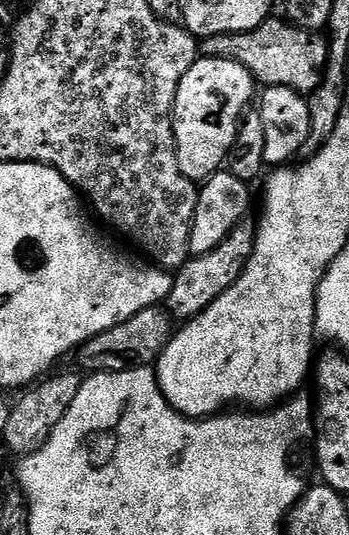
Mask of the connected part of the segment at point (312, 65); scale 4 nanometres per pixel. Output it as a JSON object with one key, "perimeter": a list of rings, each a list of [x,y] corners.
{"perimeter":[[[270,16],[253,30],[203,39],[202,54],[206,58],[234,60],[242,64],[261,87],[281,86],[307,96],[320,87],[324,78],[324,66],[328,63],[328,40],[323,33],[303,30],[283,17]]]}

